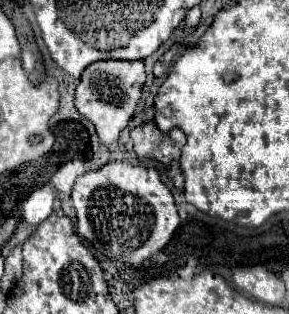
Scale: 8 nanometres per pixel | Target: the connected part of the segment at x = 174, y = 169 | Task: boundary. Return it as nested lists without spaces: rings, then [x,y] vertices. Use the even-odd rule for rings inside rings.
[[[143,123],[131,131],[131,139],[139,159],[157,159],[167,167],[171,165],[171,179],[177,181],[181,175],[181,151],[185,147],[183,131],[161,133],[155,123]]]

